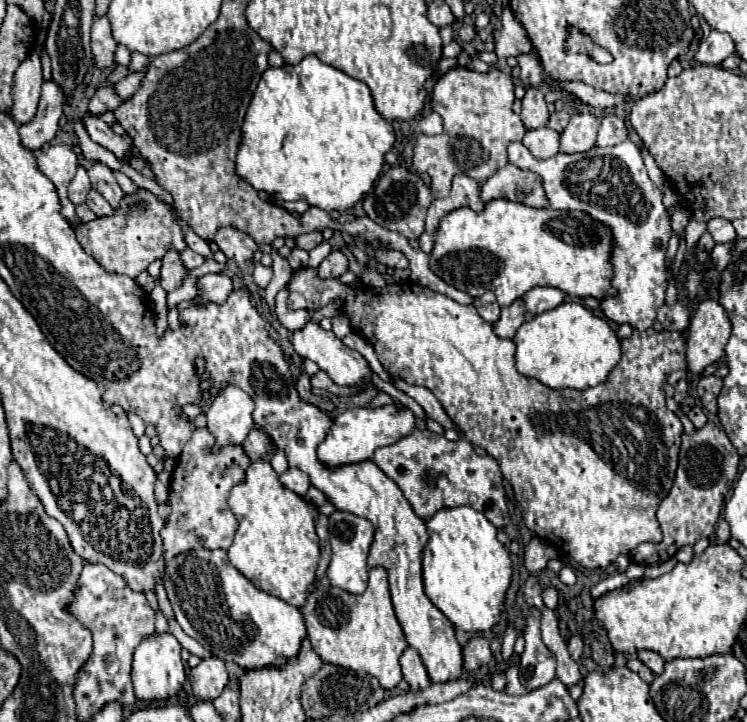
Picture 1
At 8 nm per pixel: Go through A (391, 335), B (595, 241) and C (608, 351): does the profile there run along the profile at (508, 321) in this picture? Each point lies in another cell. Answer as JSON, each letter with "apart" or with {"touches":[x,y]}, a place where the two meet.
{"A":{"touches":[498,335]},"B":{"touches":[511,302]},"C":{"touches":[518,327]}}

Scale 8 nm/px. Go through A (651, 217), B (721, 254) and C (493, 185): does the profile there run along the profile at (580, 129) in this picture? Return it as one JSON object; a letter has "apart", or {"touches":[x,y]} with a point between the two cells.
{"A":{"touches":[576,152]},"B":"apart","C":"apart"}

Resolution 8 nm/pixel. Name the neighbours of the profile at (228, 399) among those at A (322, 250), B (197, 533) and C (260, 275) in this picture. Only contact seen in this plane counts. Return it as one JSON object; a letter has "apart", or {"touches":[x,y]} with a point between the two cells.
{"A":"apart","B":{"touches":[214,442]},"C":"apart"}

